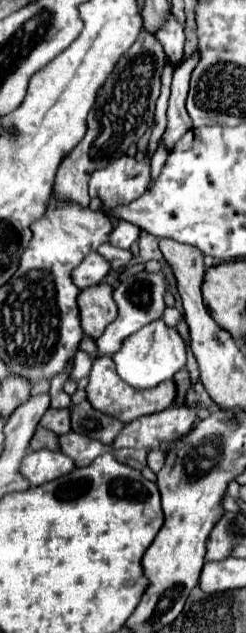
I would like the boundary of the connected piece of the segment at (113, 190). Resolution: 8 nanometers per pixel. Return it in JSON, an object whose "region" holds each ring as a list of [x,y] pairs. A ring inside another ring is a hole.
{"region":[[[130,155],[118,157],[110,167],[94,171],[90,177],[90,197],[102,199],[102,207],[132,203],[150,185],[150,159],[136,161]]]}

